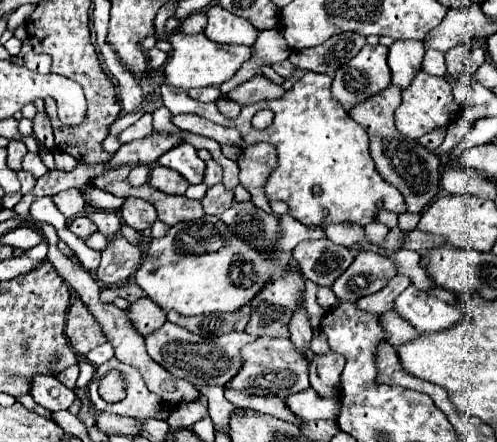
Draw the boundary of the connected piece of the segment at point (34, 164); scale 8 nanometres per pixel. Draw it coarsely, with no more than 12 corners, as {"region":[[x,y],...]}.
{"region":[[24,155],[22,169],[36,179],[44,175],[44,163],[36,155]]}

